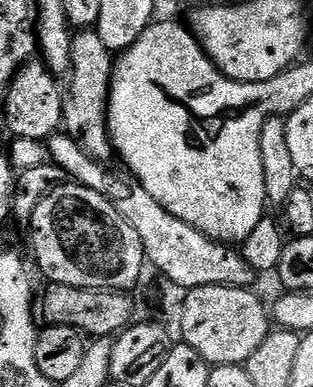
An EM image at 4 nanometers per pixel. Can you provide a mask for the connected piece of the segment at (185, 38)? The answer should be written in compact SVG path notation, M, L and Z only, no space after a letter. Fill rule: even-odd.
M153 21L151 25L134 41L129 51L123 52L115 60L112 69L112 88L108 94L108 136L112 139L112 145L117 156L124 158L123 166L136 180L143 185L146 193L162 205L174 217L181 219L194 229L201 231L206 237L218 239L229 245L237 241L243 241L250 237L254 225L265 218L268 198L266 197L266 177L262 173L262 114L260 115L260 99L252 95L253 88L248 85L238 85L230 77L221 76L214 69L212 59L204 51L204 47L197 41L195 35L187 26L180 23L160 23Z

